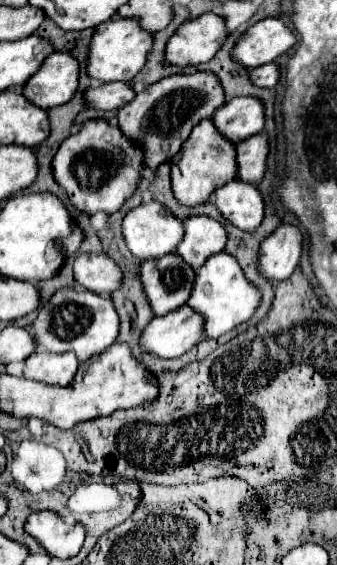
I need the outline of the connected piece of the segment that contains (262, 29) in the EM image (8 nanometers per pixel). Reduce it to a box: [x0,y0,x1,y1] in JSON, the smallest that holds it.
[230,17,296,69]

